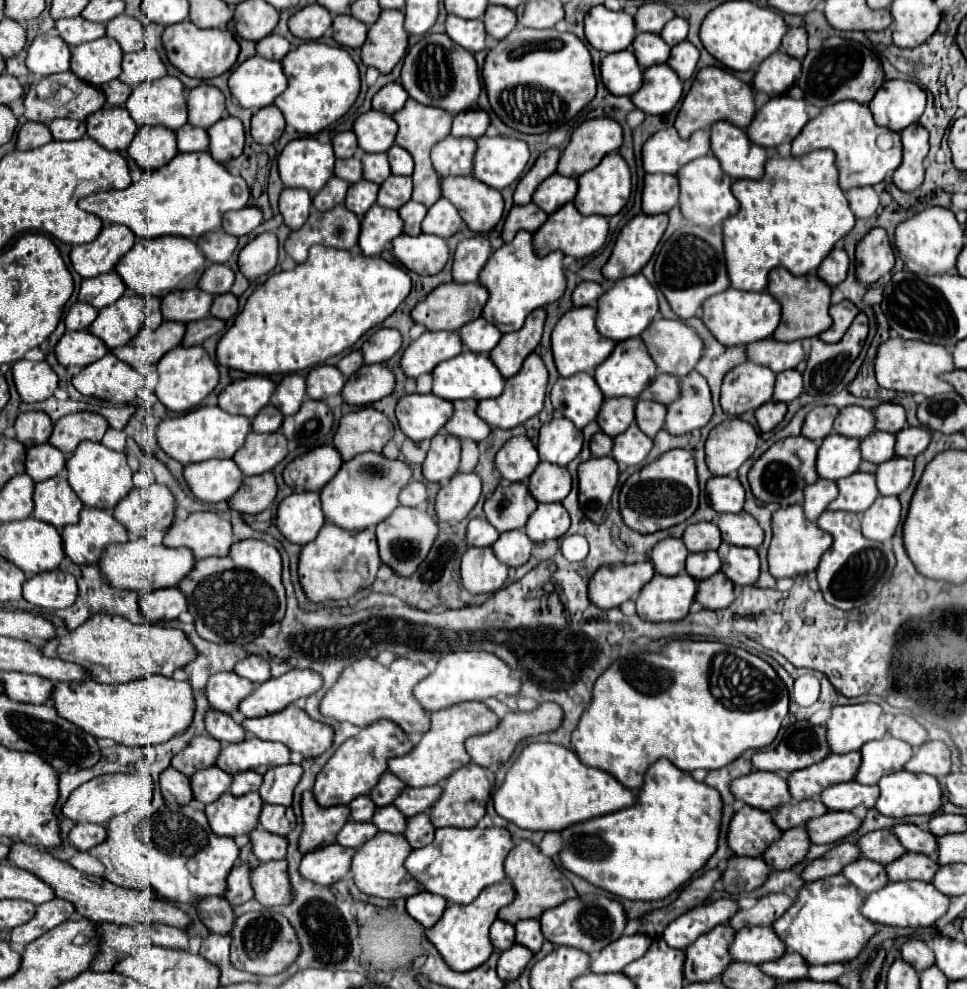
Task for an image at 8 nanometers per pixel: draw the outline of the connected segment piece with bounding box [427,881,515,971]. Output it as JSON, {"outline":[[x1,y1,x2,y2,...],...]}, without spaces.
{"outline":[[509,881,495,883,487,889,483,889,479,893,479,897,475,901,471,901,469,905,449,905,445,909,445,913,441,915,441,919,427,931,427,937,429,937,429,941,433,941,433,945,437,947,437,951,441,953,441,957,445,959,445,963,451,969,471,971,471,969,483,965,491,957,493,945,489,941,489,927,497,919,497,911,501,907,509,905,513,899,515,899,515,889]]}

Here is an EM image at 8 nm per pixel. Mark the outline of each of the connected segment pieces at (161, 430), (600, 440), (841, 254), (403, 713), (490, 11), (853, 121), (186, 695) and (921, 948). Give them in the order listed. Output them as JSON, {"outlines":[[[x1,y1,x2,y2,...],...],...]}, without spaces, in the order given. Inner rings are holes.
{"outlines":[[[199,407,179,417,163,419,157,427,159,447,181,465,207,461,207,459,231,459,237,449,243,447,251,421,241,415,229,415,219,407]],[[599,431,591,437,589,449,593,457,605,457,605,455,611,455,611,445,613,445,613,439,607,437,603,431]],[[833,249,819,265,817,275,829,285,835,287,839,285,845,277,847,277,847,269,849,269,849,257,843,249]],[[365,657,365,661,355,661,347,667,339,681,325,693,321,701,321,713,337,721,349,721,357,727,367,727,379,719,389,719,397,723,405,733,427,733,431,721,427,711,413,695,413,687,429,675,429,669,421,663,415,663,407,657,399,657,393,665,385,667,375,659]],[[489,5,485,11,485,27,487,33,495,39,507,37,517,25,517,17,511,9,501,7,501,5]],[[839,101,821,109,821,113,807,121,799,137,791,143,791,155,801,157,803,153,815,149,831,149,835,151,835,167,839,171,839,185,843,191,851,187,877,185,887,175,891,175,901,163,901,137,897,131,887,127,879,127,873,121,873,115,867,105,859,105,857,101]],[[163,675,115,685,105,685,97,681,83,681,81,685,55,683,55,693,51,699,55,701,57,713,63,715,67,721,79,725,83,731,99,739,107,737,129,747,159,745,173,739,191,725,195,713,191,683,175,681]],[[911,939,901,947,901,957,917,971,923,973,925,969,929,969,935,963,935,955,933,951,919,939]]]}

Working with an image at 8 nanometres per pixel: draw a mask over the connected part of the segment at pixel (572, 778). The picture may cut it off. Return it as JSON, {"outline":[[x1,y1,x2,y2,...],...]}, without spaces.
{"outline":[[555,743,527,745,509,769,505,783,493,795,497,815,529,831,563,831,597,815,631,807,635,801,635,793,625,789,615,777,583,765,571,749]]}

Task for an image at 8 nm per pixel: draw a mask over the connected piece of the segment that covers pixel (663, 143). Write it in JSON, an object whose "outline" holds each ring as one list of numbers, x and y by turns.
{"outline":[[675,127,653,133,641,149,643,169,647,173,675,175,685,163,699,159,711,151,709,131,695,131,689,139,681,139]]}

